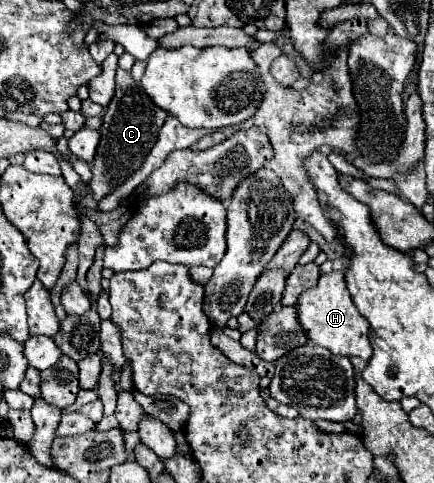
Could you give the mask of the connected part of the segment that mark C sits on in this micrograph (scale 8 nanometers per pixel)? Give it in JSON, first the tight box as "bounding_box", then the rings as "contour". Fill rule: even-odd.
{"bounding_box":[90,68,168,202],"contour":[[[122,68],[116,70],[116,94],[106,108],[104,124],[100,128],[102,140],[100,140],[100,146],[98,146],[94,162],[92,162],[94,176],[90,182],[90,190],[92,190],[92,196],[96,202],[100,198],[104,198],[110,190],[114,190],[120,182],[124,182],[124,178],[128,178],[130,174],[134,174],[140,168],[148,150],[156,144],[156,134],[158,134],[160,126],[164,124],[166,116],[168,114],[164,110],[160,110],[148,98],[148,94],[144,94],[144,90],[134,82],[130,72],[126,72]]]}

